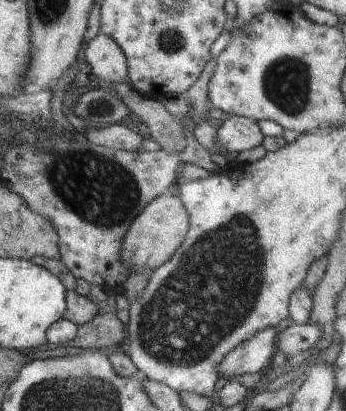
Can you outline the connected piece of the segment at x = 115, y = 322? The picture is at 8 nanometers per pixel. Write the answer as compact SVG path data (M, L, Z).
M104 309L87 324L79 325L77 336L59 347L109 348L125 345L126 327L114 311Z

